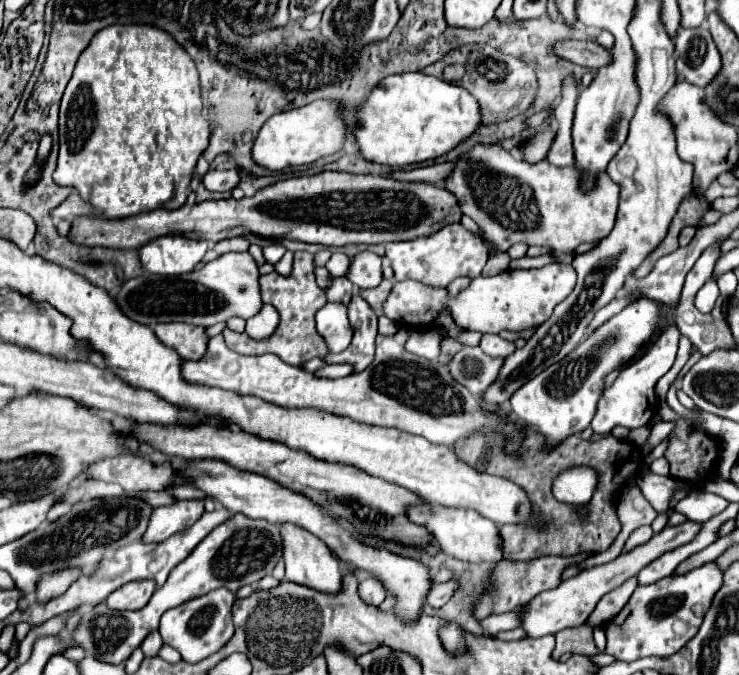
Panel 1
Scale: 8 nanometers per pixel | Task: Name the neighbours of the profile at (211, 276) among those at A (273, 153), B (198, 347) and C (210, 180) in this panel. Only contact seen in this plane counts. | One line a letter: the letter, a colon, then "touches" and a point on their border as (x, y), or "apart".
A: apart
B: touches (180, 322)
C: apart

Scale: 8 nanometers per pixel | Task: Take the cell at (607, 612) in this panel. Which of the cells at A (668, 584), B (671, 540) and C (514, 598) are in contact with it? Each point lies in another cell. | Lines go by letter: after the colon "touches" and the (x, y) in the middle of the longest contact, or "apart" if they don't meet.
A: touches (621, 609)
B: touches (607, 593)
C: apart

